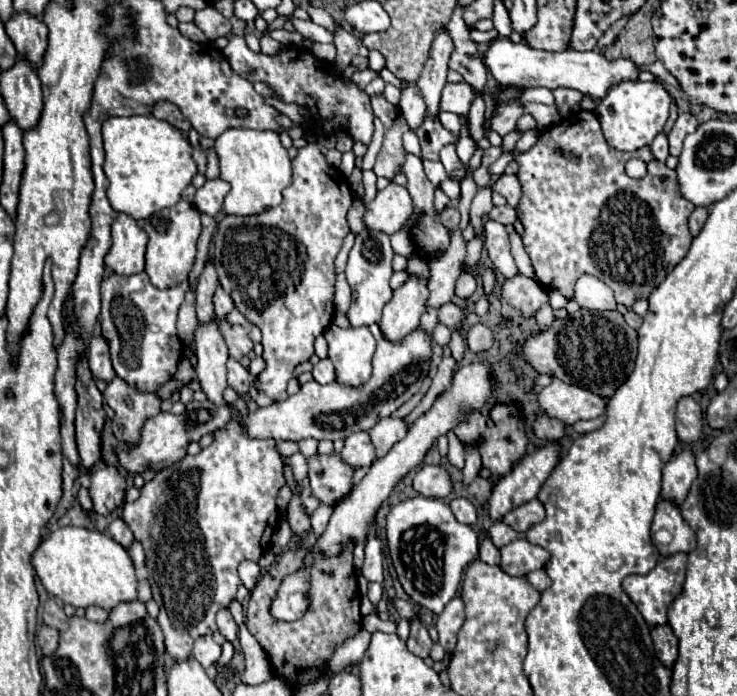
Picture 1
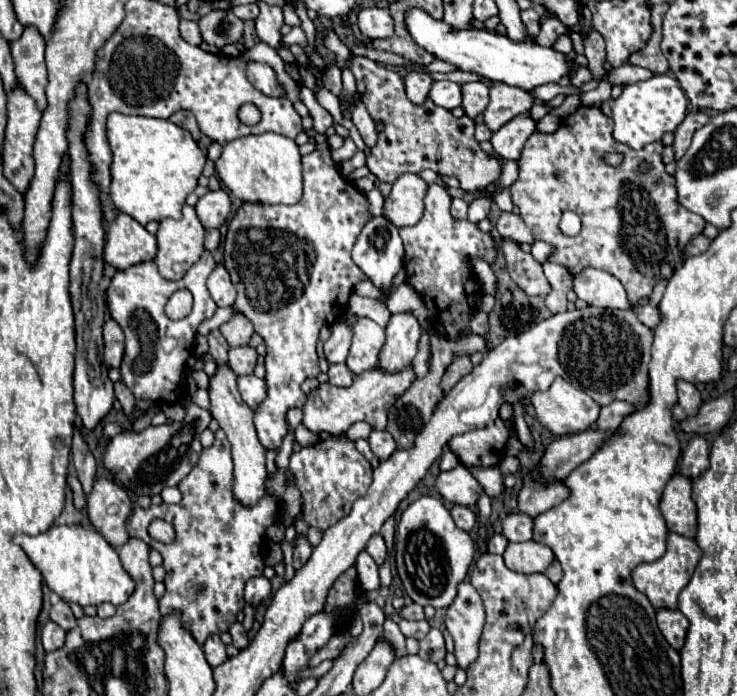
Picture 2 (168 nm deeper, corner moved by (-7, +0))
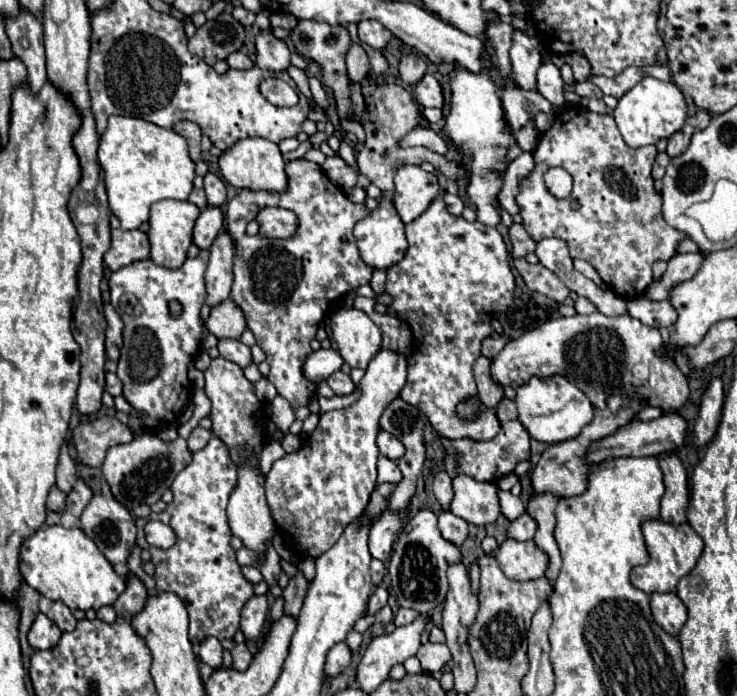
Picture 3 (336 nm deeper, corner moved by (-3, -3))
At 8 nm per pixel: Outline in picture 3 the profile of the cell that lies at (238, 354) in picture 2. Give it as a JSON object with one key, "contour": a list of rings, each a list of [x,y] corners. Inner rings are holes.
{"contour":[[[220,339],[218,341],[218,351],[224,359],[236,363],[238,367],[246,367],[248,363],[252,363],[252,355],[250,355],[250,347],[246,347],[242,341],[236,339]]]}

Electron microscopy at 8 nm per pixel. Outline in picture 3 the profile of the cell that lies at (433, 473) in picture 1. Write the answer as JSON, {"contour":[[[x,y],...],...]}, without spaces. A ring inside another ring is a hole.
{"contour":[[[456,475],[452,483],[454,499],[450,511],[454,515],[476,527],[486,527],[496,521],[496,517],[500,515],[496,483],[480,483],[468,475]]]}

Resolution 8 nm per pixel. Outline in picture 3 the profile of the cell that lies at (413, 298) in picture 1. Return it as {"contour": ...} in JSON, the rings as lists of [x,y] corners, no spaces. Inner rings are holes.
{"contour":[[[380,351],[370,361],[366,375],[360,381],[360,399],[348,407],[322,413],[318,427],[300,449],[286,454],[272,465],[264,481],[268,507],[272,511],[278,529],[294,543],[294,547],[300,553],[318,559],[340,539],[344,527],[352,523],[352,519],[364,513],[370,501],[370,493],[376,487],[376,461],[380,455],[376,447],[376,435],[380,433],[380,417],[384,409],[400,395],[404,383],[406,383],[406,357],[400,355],[398,351]]]}

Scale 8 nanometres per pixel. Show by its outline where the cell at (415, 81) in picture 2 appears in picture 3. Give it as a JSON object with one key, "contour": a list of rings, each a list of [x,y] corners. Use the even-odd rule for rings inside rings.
{"contour":[[[406,53],[400,59],[398,71],[400,71],[400,77],[402,77],[404,83],[416,85],[426,73],[426,63],[424,63],[424,59],[418,53]]]}

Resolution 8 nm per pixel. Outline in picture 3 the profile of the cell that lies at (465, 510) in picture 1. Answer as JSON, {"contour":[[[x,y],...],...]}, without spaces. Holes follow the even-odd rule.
{"contour":[[[444,511],[438,517],[438,529],[442,533],[442,537],[450,543],[454,543],[456,547],[462,547],[464,539],[468,537],[468,523],[456,515],[452,515],[450,511]]]}

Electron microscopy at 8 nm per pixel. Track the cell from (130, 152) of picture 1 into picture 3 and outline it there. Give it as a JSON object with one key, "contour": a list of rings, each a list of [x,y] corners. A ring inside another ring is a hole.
{"contour":[[[108,117],[108,129],[100,137],[98,161],[104,169],[110,209],[124,229],[138,229],[146,223],[152,203],[162,199],[186,201],[192,191],[194,163],[188,157],[186,139],[140,117]]]}

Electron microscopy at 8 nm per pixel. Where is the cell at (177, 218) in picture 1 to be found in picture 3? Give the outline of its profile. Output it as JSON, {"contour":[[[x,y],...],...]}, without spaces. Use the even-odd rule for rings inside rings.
{"contour":[[[158,201],[150,209],[150,259],[162,267],[180,267],[186,259],[186,251],[192,245],[192,227],[200,215],[200,209],[188,201]]]}

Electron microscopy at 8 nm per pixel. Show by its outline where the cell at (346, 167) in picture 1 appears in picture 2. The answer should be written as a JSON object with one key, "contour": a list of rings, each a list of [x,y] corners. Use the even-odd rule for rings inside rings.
{"contour":[[[323,87],[315,94],[318,103],[328,112],[330,112],[333,117],[334,123],[340,124],[349,130],[350,138],[354,141],[358,150],[364,151],[366,145],[362,140],[357,128],[354,126],[354,124],[352,124],[352,120],[345,119],[342,116],[340,101],[338,100],[339,97],[328,91],[329,90]]]}

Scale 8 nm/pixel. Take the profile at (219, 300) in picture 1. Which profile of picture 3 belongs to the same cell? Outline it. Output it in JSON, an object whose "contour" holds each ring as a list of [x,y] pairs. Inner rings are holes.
{"contour":[[[228,231],[220,233],[210,247],[210,261],[206,269],[206,303],[212,307],[230,297],[232,289],[232,257],[234,257],[234,239]]]}

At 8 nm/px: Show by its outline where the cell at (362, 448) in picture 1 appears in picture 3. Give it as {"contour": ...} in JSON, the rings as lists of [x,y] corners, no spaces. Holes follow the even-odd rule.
{"contour":[[[380,431],[376,443],[378,443],[380,453],[386,455],[388,459],[392,459],[392,461],[398,461],[404,455],[404,451],[406,451],[404,445],[392,433],[388,433],[388,431]]]}

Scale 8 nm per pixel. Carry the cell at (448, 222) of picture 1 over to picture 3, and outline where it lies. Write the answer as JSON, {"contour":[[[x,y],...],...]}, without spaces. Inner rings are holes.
{"contour":[[[444,193],[444,195],[442,195],[442,201],[446,203],[446,209],[448,209],[452,215],[462,215],[464,203],[462,203],[462,199],[460,199],[458,195],[454,195],[454,193]]]}

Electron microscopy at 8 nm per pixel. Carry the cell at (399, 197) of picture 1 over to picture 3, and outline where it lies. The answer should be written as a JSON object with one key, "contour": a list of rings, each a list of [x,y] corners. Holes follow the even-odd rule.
{"contour":[[[418,165],[400,167],[394,183],[394,207],[398,209],[398,215],[404,223],[420,217],[440,191],[436,175],[420,169]]]}

